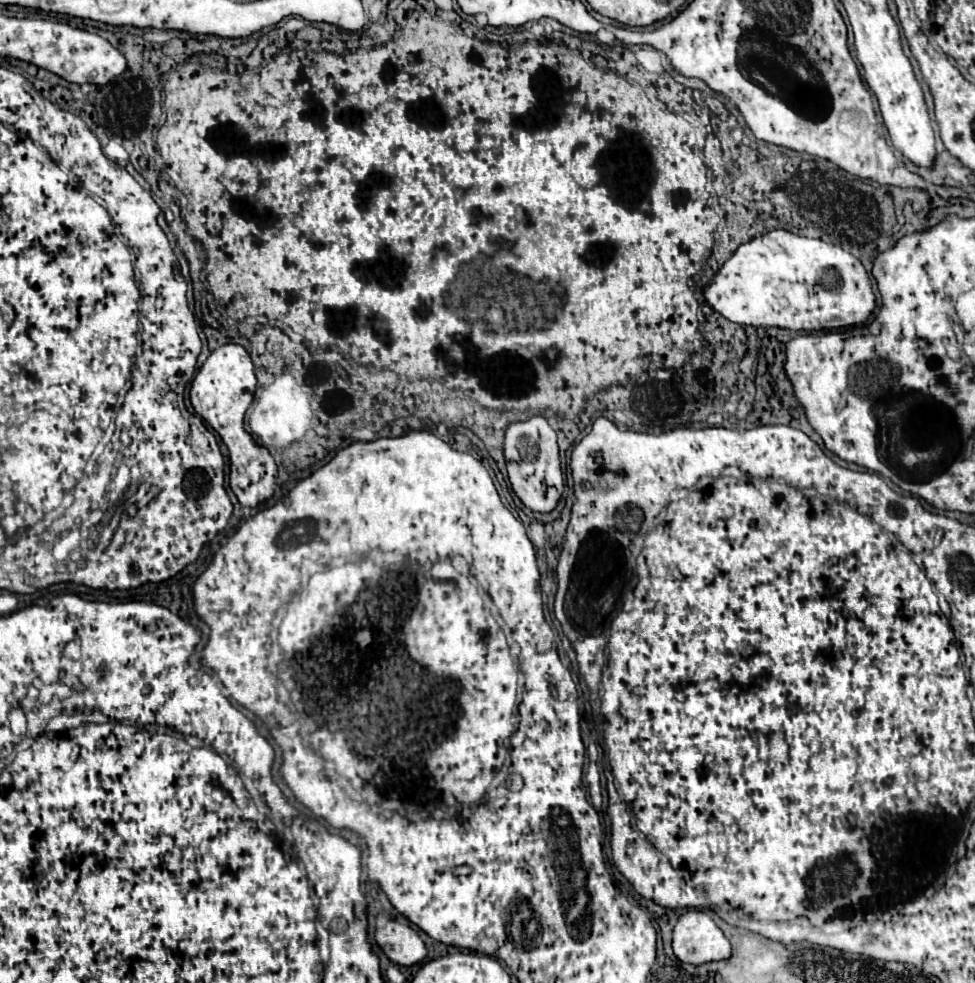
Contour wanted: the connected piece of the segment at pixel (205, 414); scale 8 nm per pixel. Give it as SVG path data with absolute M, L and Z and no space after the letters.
M222 345L208 355L204 365L198 369L192 387L190 387L190 403L214 431L220 433L230 457L230 489L238 497L244 507L258 507L266 499L272 497L276 487L276 463L268 449L254 443L250 433L244 429L244 413L252 403L256 389L254 365L250 355L242 345Z

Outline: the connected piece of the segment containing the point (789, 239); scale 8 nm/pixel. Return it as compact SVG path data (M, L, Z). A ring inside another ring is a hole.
M774 229L740 245L734 255L716 271L710 283L704 285L702 295L710 307L714 307L732 323L754 327L782 327L792 331L820 331L858 325L864 323L876 307L868 273L852 253L820 239L794 235L786 229Z

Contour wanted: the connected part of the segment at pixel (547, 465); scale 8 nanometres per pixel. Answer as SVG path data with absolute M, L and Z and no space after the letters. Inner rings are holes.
M536 415L528 421L510 423L504 437L504 459L510 485L518 499L532 511L550 513L558 505L558 499L562 497L564 473L560 467L556 433L548 425L548 421L542 415Z

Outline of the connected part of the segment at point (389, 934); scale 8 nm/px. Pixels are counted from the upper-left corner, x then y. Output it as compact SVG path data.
M388 921L386 927L376 929L374 939L378 947L384 951L384 955L396 965L410 967L426 957L426 947L410 925Z

